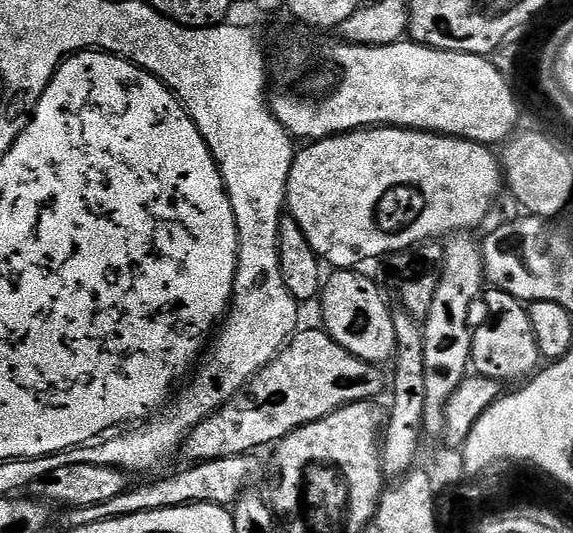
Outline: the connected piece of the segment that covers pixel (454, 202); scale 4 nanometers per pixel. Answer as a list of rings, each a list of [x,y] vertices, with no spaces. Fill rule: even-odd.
[[[360,128],[307,143],[295,155],[286,187],[286,208],[304,230],[312,250],[335,269],[357,269],[365,260],[377,261],[414,244],[434,242],[472,230],[490,212],[490,203],[504,188],[497,155],[485,144],[418,132],[415,128]]]

